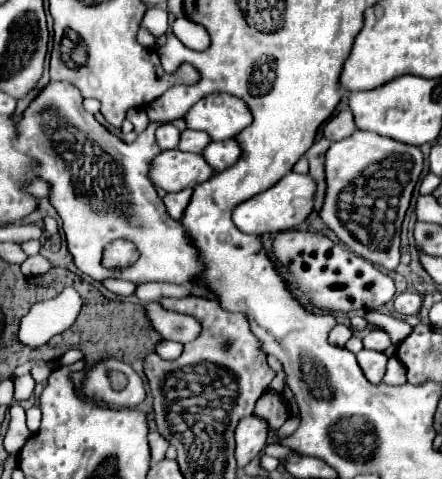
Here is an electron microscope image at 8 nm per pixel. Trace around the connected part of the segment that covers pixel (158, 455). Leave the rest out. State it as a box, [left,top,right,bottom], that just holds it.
[148,432,168,462]

